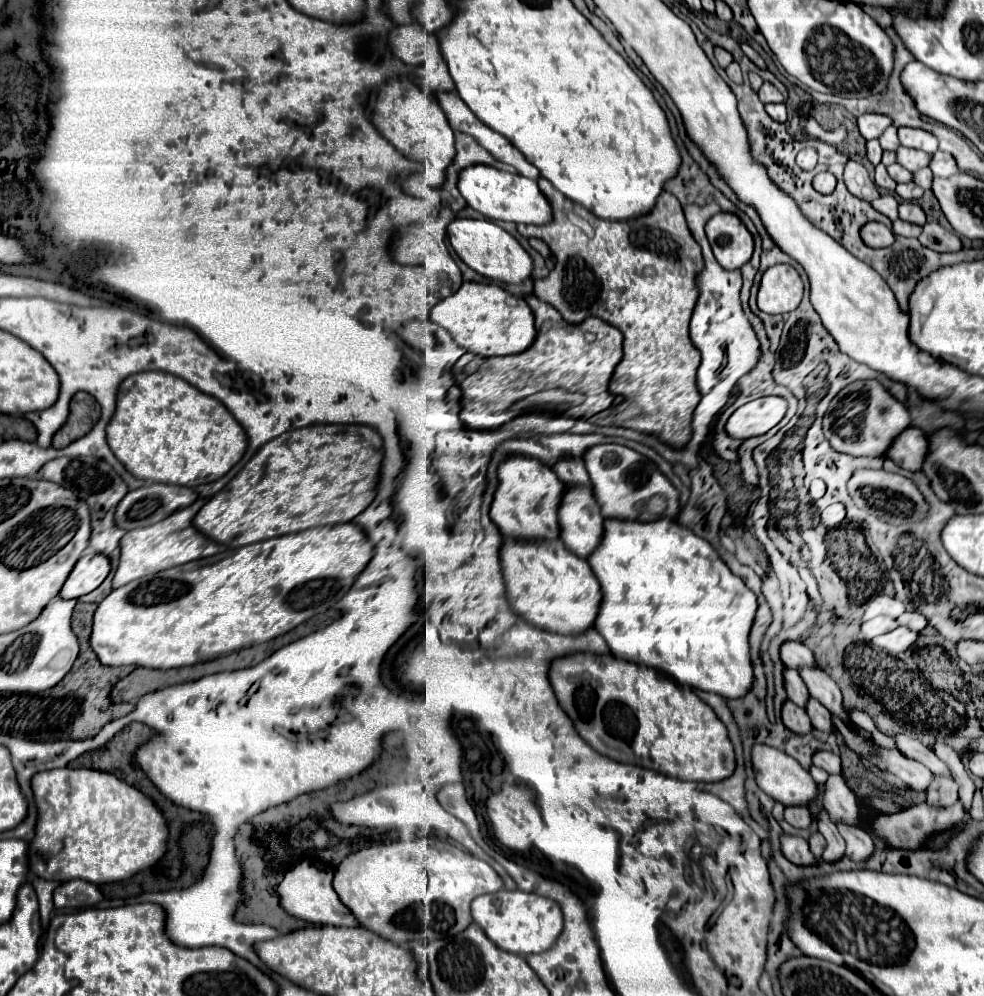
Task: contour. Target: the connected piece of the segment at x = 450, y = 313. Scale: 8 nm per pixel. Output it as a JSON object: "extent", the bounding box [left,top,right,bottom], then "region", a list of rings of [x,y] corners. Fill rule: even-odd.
{"extent":[432,281,536,357],"region":[[[464,281],[456,293],[432,309],[432,321],[444,327],[452,339],[462,337],[462,347],[480,357],[522,353],[536,337],[534,315],[528,303],[494,283]]]}

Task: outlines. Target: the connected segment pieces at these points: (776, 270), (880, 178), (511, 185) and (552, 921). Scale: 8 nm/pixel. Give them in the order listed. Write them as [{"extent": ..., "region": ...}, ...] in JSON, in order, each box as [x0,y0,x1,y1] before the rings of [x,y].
[{"extent":[756,265,802,315],"region":[[[774,265],[762,275],[756,303],[768,315],[786,315],[800,305],[802,291],[802,279],[790,265]]]},{"extent":[874,163,896,191],"region":[[[882,163],[876,167],[876,177],[874,177],[874,183],[876,183],[880,189],[886,189],[886,191],[894,191],[894,189],[896,189],[896,183],[888,177],[886,167],[884,167]]]},{"extent":[458,165,550,225],"region":[[[472,165],[472,167],[466,167],[460,171],[458,191],[464,197],[466,205],[480,211],[488,219],[534,223],[534,225],[542,225],[542,223],[550,221],[550,205],[548,205],[546,197],[540,193],[536,181],[526,179],[516,173],[498,171],[488,165]]]},{"extent":[470,891,562,955],"region":[[[498,891],[480,895],[470,903],[472,921],[486,933],[486,937],[502,951],[514,955],[532,955],[548,949],[562,931],[560,907],[540,895],[524,891]]]}]

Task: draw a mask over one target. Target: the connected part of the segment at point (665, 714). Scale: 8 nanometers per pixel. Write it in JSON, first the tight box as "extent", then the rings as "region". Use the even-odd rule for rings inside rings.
{"extent":[548,653,734,783],"region":[[[572,653],[570,657],[558,657],[550,663],[548,677],[562,711],[574,723],[576,733],[592,745],[594,751],[614,761],[646,767],[682,781],[714,783],[732,775],[734,749],[722,721],[690,687],[680,687],[662,671],[624,661],[614,653]]]}

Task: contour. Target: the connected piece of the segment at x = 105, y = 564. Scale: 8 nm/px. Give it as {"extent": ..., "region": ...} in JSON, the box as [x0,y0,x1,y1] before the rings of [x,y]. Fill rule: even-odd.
{"extent":[60,553,110,599],"region":[[[88,553],[82,555],[80,561],[74,565],[72,573],[68,575],[60,597],[62,599],[78,599],[96,587],[102,585],[102,581],[110,573],[110,559],[102,557],[100,553]]]}

